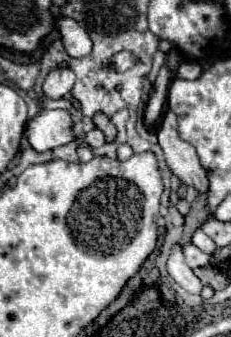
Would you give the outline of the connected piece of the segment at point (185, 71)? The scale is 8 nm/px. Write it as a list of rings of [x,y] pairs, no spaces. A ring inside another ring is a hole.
[[[185,60],[176,73],[176,79],[197,79],[201,75],[203,69],[199,62]]]

